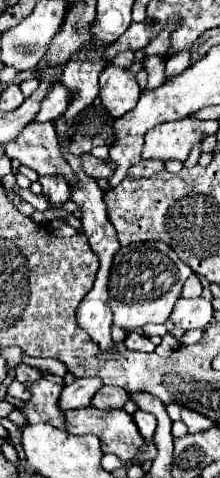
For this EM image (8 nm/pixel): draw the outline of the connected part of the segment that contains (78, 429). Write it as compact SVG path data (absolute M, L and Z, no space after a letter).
M92 406L64 412L66 432L96 434L104 454L116 454L130 462L142 448L144 438L132 416L124 410L96 410Z

